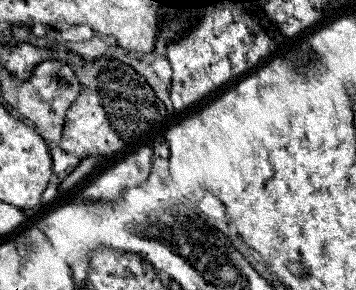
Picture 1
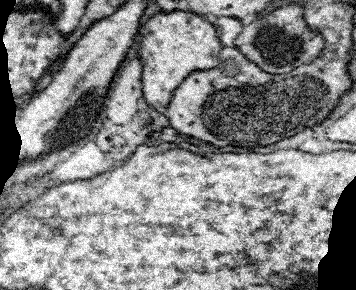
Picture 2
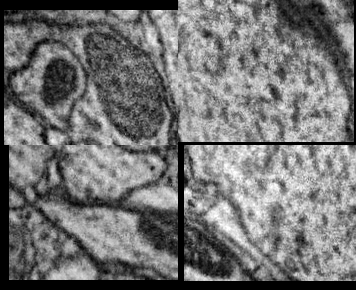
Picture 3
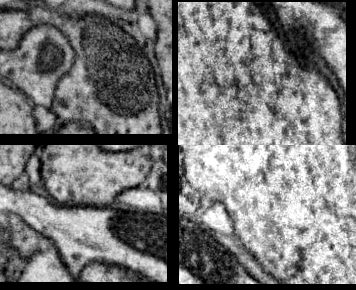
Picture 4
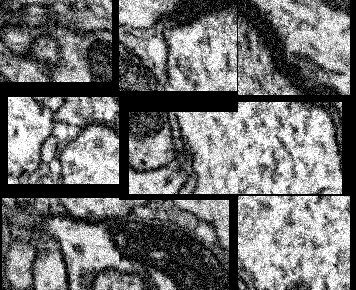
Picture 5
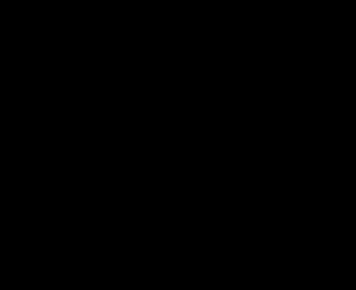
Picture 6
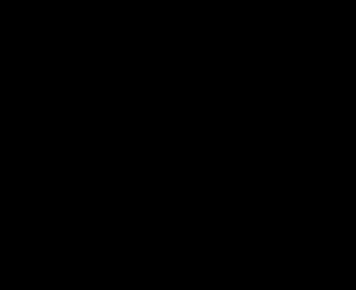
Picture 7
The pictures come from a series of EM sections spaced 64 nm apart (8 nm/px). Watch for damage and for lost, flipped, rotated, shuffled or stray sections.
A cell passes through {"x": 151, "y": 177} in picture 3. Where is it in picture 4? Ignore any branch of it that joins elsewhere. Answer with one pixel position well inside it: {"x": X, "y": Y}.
{"x": 76, "y": 173}

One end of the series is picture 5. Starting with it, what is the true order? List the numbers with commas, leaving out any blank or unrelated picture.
5, 1, 4, 3, 2

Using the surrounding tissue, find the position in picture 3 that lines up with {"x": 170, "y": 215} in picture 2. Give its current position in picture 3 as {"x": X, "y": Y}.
{"x": 246, "y": 130}

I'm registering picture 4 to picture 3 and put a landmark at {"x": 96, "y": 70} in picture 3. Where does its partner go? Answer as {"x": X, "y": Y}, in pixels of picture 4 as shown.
{"x": 86, "y": 48}

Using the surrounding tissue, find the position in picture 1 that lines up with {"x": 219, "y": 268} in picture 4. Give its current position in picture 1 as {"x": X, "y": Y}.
{"x": 213, "y": 254}

